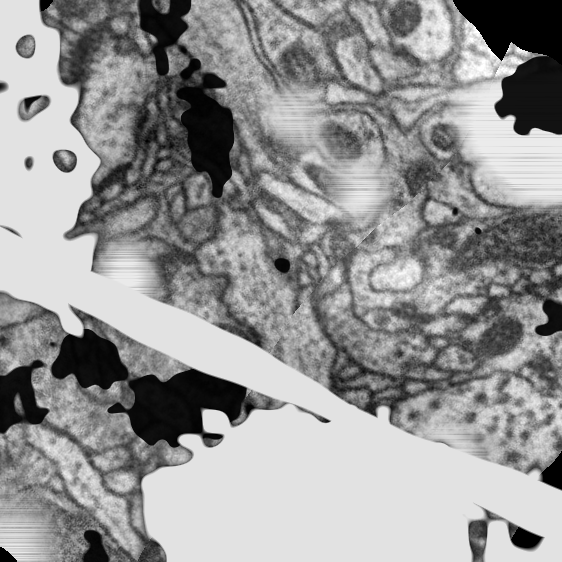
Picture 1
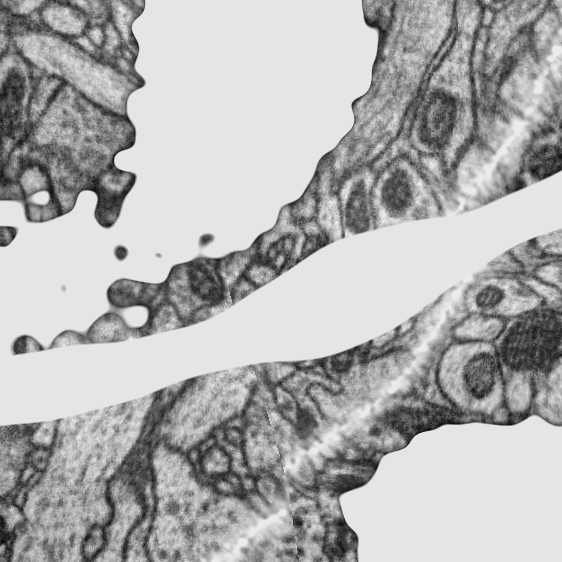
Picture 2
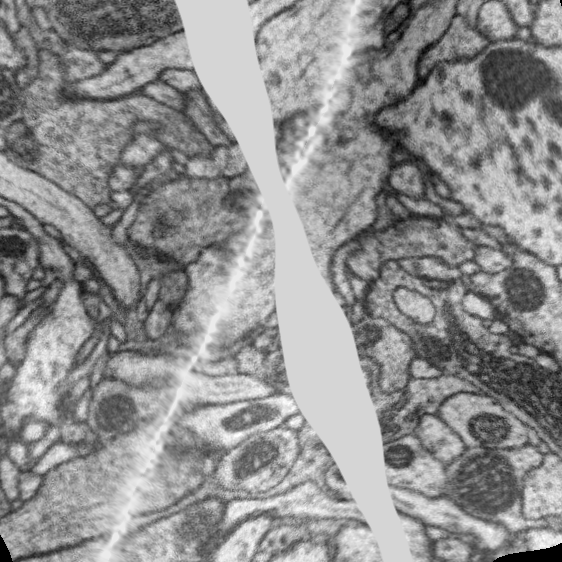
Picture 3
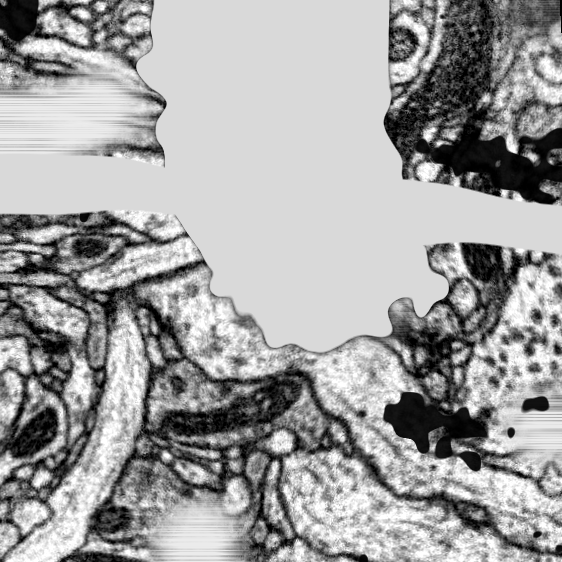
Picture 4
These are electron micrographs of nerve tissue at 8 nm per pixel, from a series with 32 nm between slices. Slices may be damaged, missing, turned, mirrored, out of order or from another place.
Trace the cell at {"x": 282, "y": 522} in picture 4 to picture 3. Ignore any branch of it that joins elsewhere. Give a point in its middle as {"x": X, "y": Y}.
{"x": 198, "y": 113}

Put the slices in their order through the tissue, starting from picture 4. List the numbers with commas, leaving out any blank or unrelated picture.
4, 3, 1, 2

